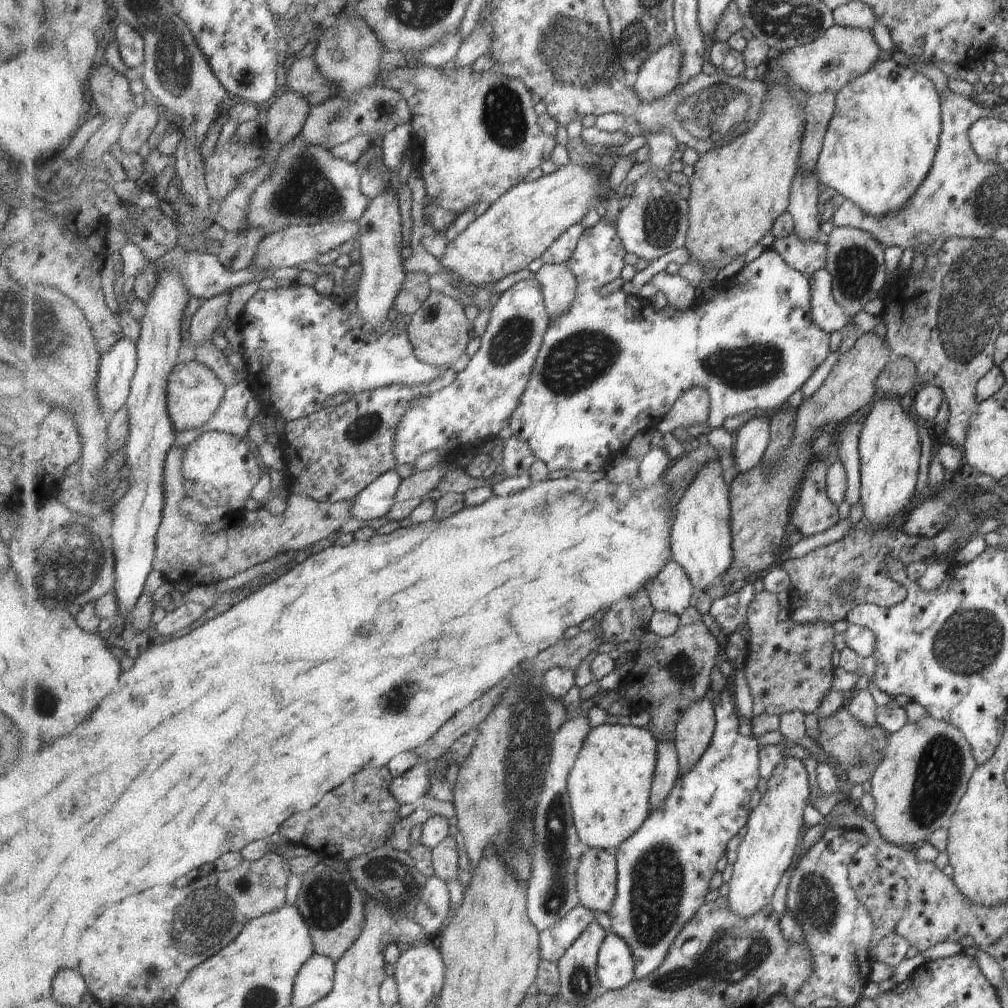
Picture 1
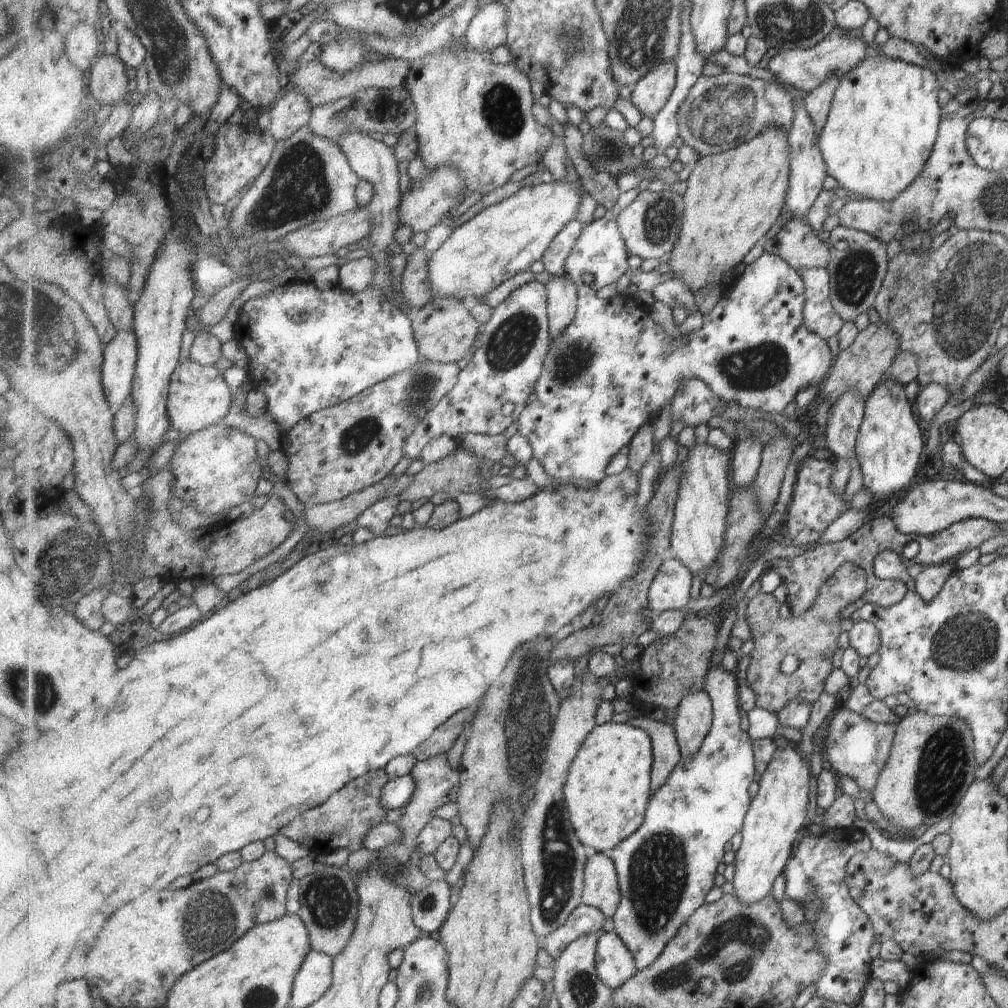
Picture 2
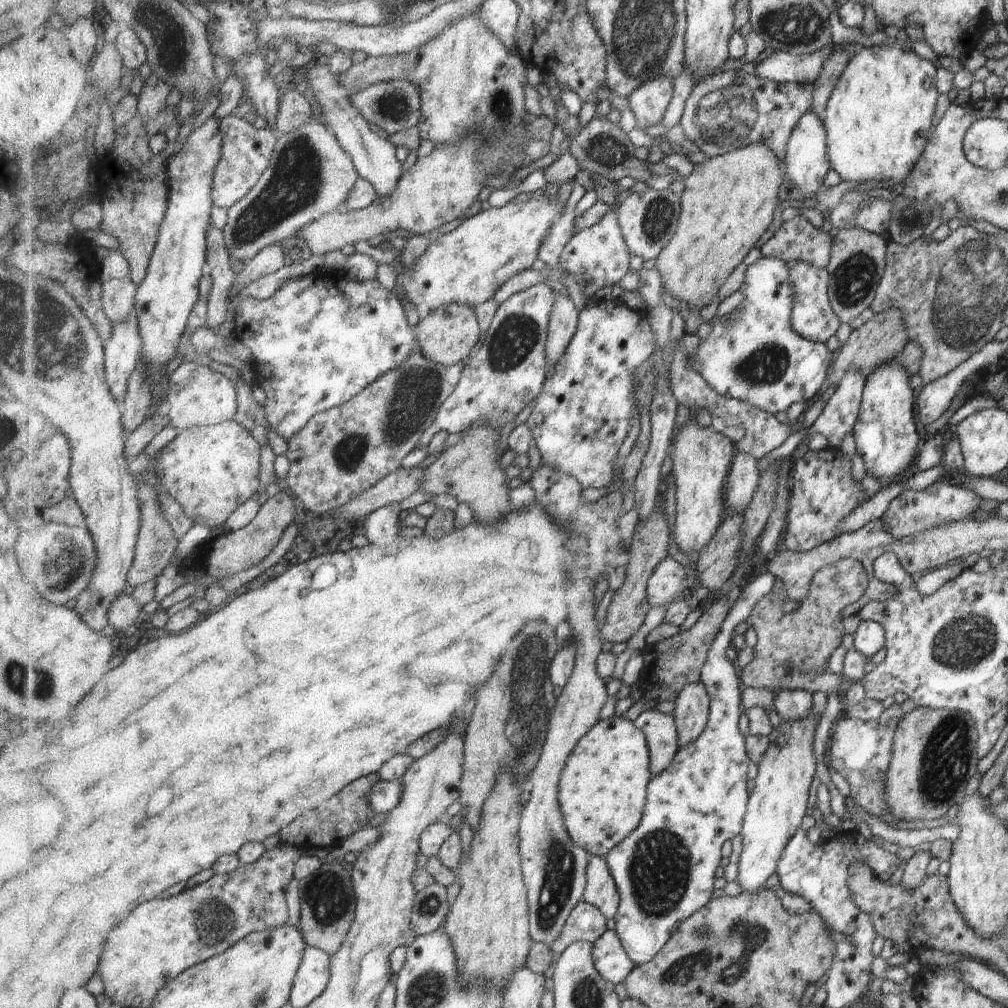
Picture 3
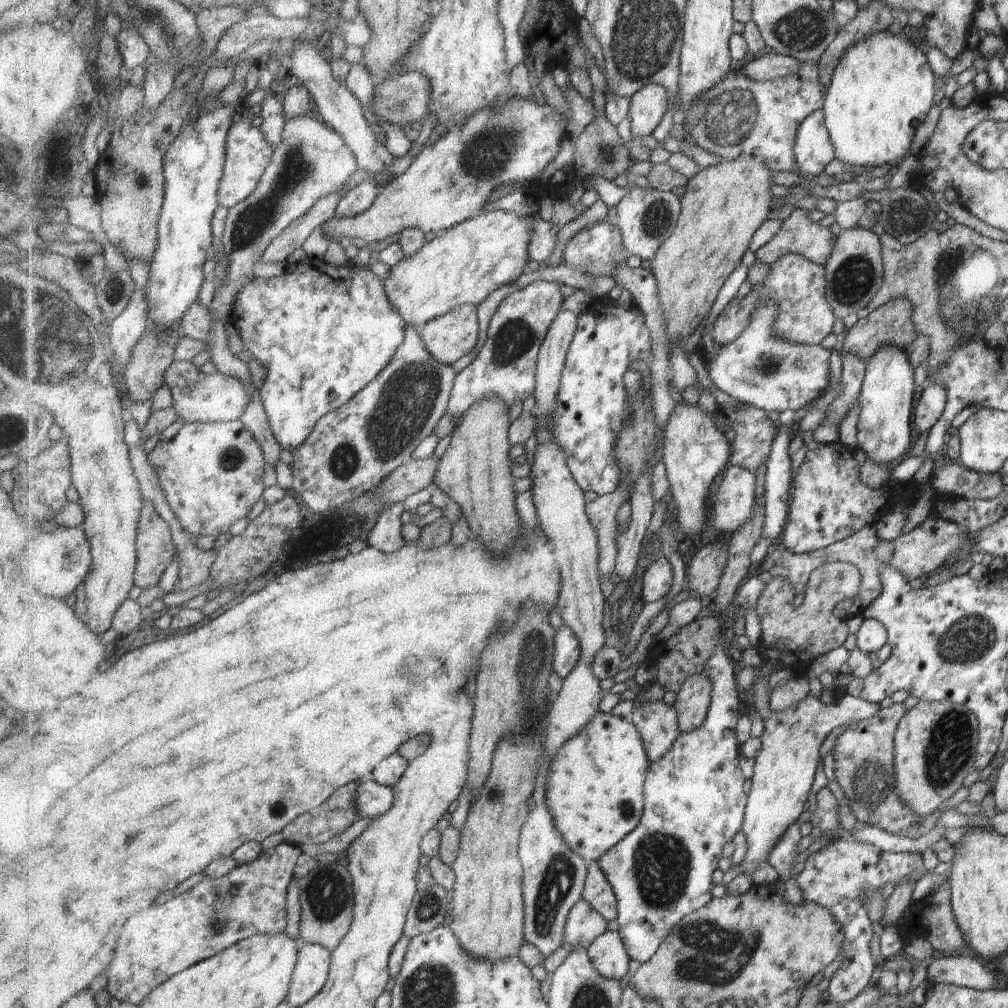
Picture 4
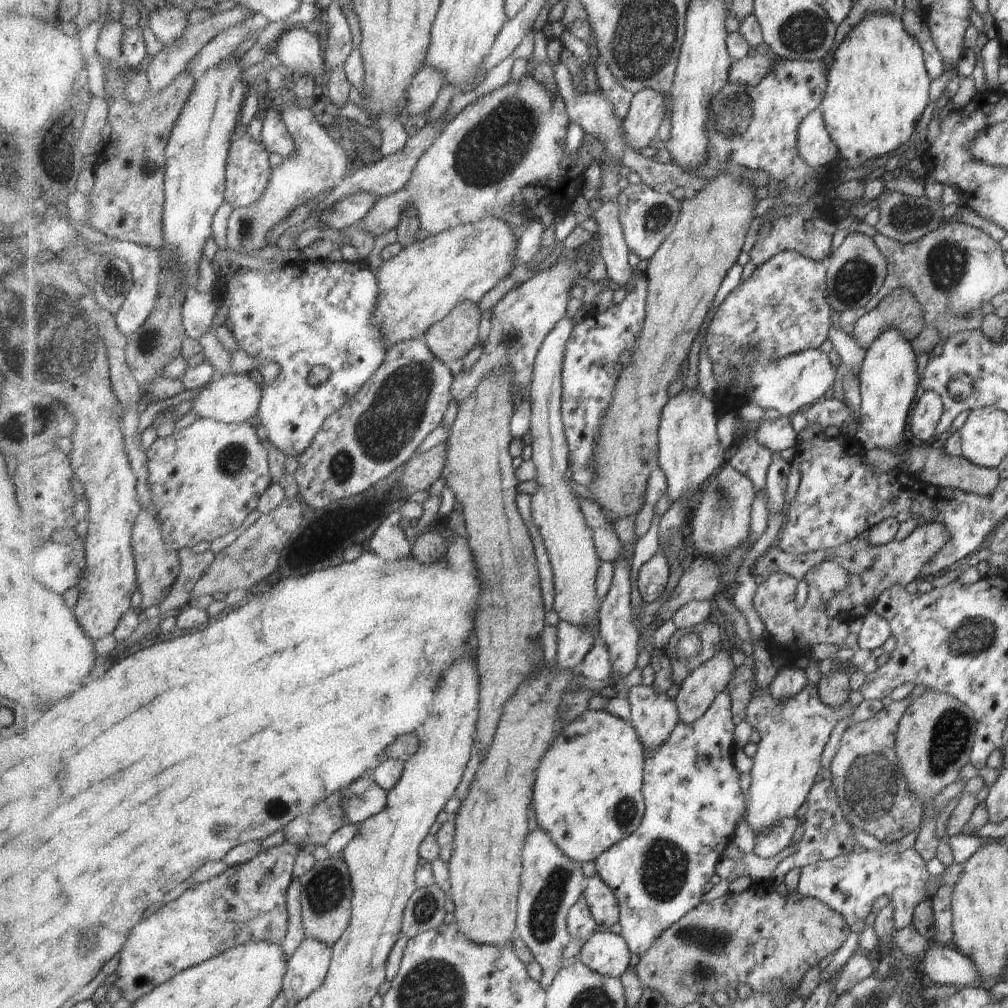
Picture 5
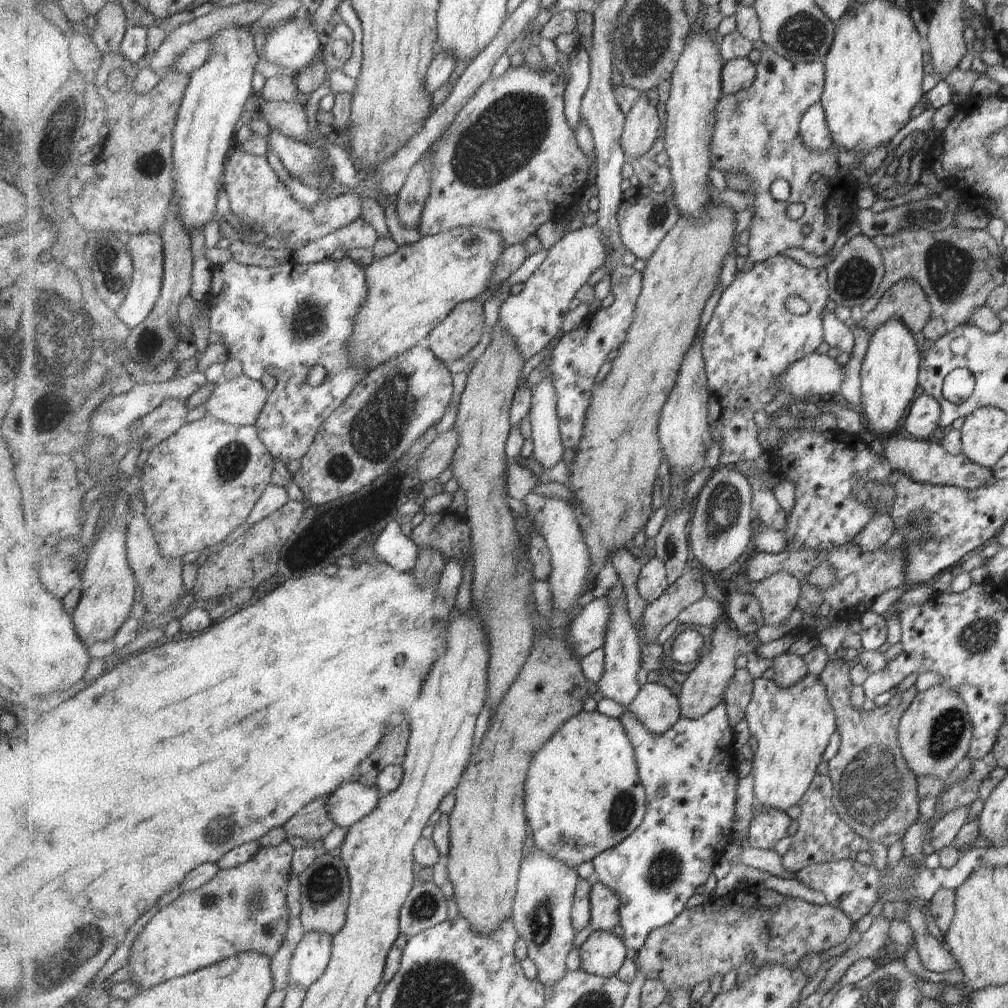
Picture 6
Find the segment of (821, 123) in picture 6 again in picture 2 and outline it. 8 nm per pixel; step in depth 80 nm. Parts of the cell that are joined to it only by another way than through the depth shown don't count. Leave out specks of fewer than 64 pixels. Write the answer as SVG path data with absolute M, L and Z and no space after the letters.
M800 100L795 108L795 120L792 129L788 132L790 150L790 187L785 204L785 210L793 211L794 217L803 217L808 220L809 209L815 204L815 197L821 190L821 183L826 174L826 168L818 147L818 134L815 124L809 116L806 106Z

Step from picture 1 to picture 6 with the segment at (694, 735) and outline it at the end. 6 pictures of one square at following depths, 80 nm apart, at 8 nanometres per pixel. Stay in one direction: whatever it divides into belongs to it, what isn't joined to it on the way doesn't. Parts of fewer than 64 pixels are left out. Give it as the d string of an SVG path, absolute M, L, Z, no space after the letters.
M719 622L715 626L715 632L712 636L712 649L705 656L700 657L695 670L682 677L682 686L678 694L682 716L696 719L705 716L711 712L711 709L720 705L723 702L725 688L729 686L731 678L735 676L737 658L743 654L754 652L753 650L755 650L755 644L745 636L739 627L731 628L729 624Z

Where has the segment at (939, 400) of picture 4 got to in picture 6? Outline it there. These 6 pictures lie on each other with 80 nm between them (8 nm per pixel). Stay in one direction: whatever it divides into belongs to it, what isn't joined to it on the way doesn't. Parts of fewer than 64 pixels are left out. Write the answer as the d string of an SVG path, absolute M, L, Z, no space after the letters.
M921 393L907 407L903 428L913 438L927 439L938 426L939 413L940 406L937 401L932 396Z

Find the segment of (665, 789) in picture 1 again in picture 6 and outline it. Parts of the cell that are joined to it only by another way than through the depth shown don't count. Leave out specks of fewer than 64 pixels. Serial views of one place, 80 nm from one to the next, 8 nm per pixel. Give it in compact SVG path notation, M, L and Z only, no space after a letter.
M646 683L629 710L655 734L663 734L682 717L682 708L670 688L660 683Z

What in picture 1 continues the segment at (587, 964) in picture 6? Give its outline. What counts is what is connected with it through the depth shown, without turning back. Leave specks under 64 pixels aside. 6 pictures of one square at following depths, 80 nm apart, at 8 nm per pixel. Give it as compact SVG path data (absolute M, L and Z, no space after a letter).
M609 932L598 954L598 975L608 991L630 985L636 978L634 954L618 934Z

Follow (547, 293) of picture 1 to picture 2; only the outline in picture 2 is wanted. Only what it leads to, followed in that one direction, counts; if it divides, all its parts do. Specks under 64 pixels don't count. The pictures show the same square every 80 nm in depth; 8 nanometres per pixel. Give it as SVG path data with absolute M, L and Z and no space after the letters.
M555 277L547 284L548 290L548 314L550 319L550 334L553 339L561 336L575 320L578 311L578 288L577 285L567 278Z

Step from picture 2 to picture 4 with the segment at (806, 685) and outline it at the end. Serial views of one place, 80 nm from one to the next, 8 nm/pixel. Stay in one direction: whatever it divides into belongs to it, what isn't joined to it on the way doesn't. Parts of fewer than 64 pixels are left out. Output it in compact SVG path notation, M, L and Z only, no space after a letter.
M823 563L810 574L804 600L798 607L789 599L793 588L791 581L783 577L768 577L765 588L759 597L756 612L761 622L761 639L766 648L766 658L756 666L746 667L735 664L736 679L739 688L739 699L746 700L748 692L763 673L773 672L778 665L783 668L797 660L810 662L817 656L826 654L833 648L843 646L847 638L845 621L831 615L837 602L857 596L859 588L860 567L851 563Z

